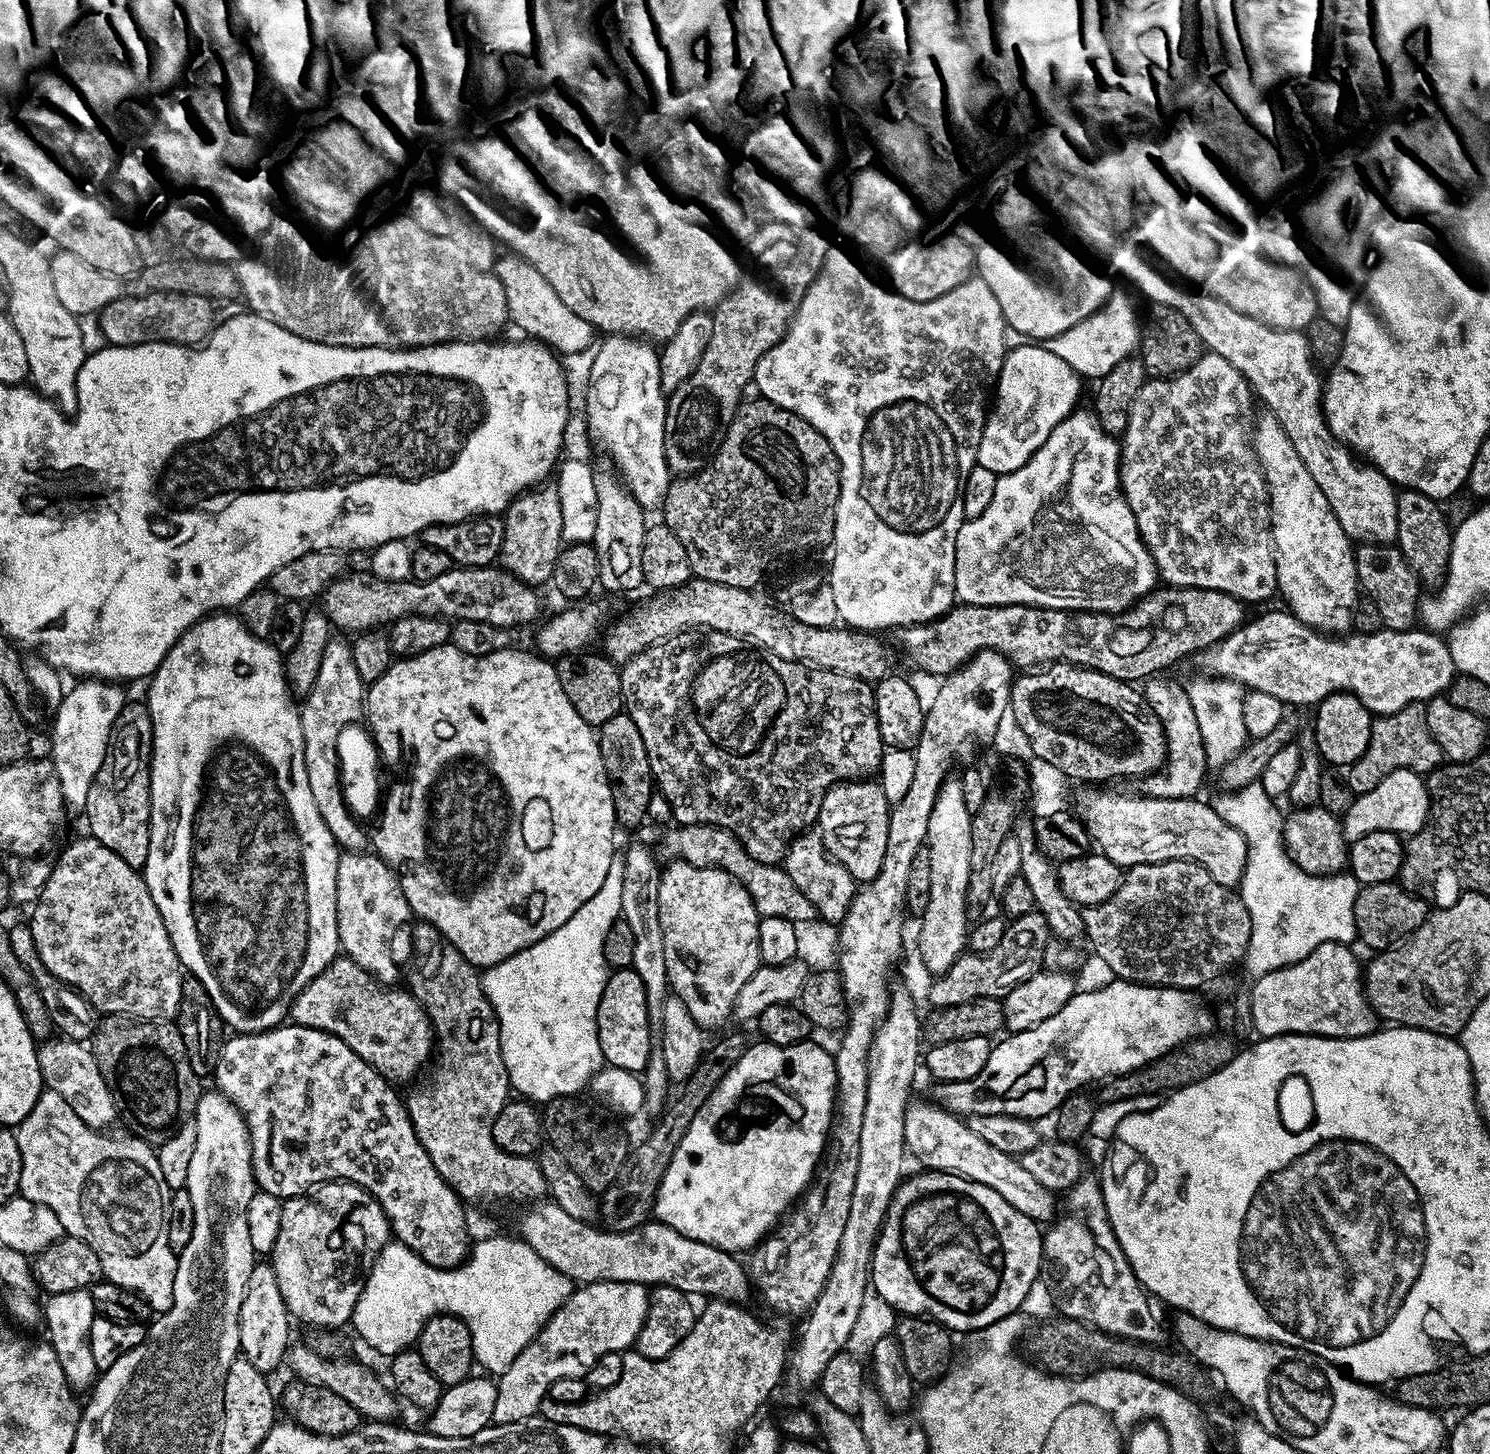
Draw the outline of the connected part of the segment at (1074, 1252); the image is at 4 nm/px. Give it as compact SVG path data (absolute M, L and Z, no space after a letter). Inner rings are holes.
M1081 1175L1067 1189L1067 1196L1068 1208L1076 1212L1076 1216L1061 1215L1051 1225L1053 1228L1043 1233L1044 1260L1040 1263L1043 1283L1048 1283L1048 1292L1060 1311L1057 1313L1069 1320L1081 1320L1083 1324L1109 1332L1111 1336L1120 1336L1123 1340L1163 1345L1164 1330L1148 1305L1150 1297L1138 1282L1108 1226L1104 1196L1100 1193L1097 1177Z

